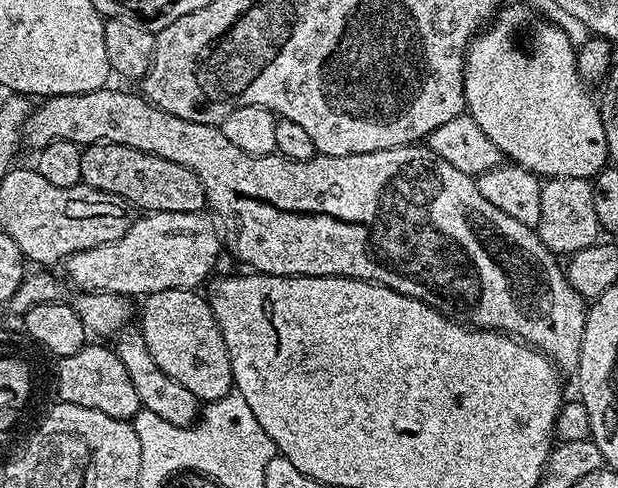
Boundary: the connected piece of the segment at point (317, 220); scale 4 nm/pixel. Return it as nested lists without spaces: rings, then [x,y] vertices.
[[[107,86],[100,91],[90,93],[53,95],[45,98],[41,102],[44,104],[41,107],[37,106],[29,115],[28,120],[24,122],[23,142],[27,146],[29,143],[33,149],[45,147],[54,141],[74,141],[81,145],[117,143],[118,145],[130,145],[142,153],[166,157],[166,161],[178,161],[178,165],[186,165],[202,181],[207,206],[222,228],[223,246],[227,250],[229,247],[248,266],[245,268],[261,275],[341,275],[347,279],[381,283],[383,287],[394,289],[406,297],[414,297],[434,309],[447,312],[449,316],[459,317],[473,328],[482,331],[503,331],[505,335],[514,335],[521,343],[528,343],[547,359],[552,360],[561,372],[575,372],[576,366],[580,364],[580,346],[584,326],[588,320],[588,307],[586,300],[574,289],[574,285],[570,285],[565,268],[561,264],[560,267],[556,264],[559,263],[557,256],[553,255],[552,250],[544,244],[533,228],[522,225],[522,221],[514,221],[514,217],[509,217],[506,213],[502,213],[502,209],[490,205],[490,201],[486,201],[486,197],[478,193],[478,185],[473,176],[462,173],[462,169],[454,169],[450,161],[442,161],[442,157],[438,157],[438,153],[431,151],[427,145],[395,147],[346,157],[317,154],[315,159],[306,161],[287,159],[285,155],[279,153],[251,155],[242,153],[238,145],[226,141],[223,130],[219,126],[211,123],[191,123],[182,117],[174,117],[174,113],[166,113],[151,99],[144,98],[143,94],[135,90],[134,92],[112,90],[111,86]]]

